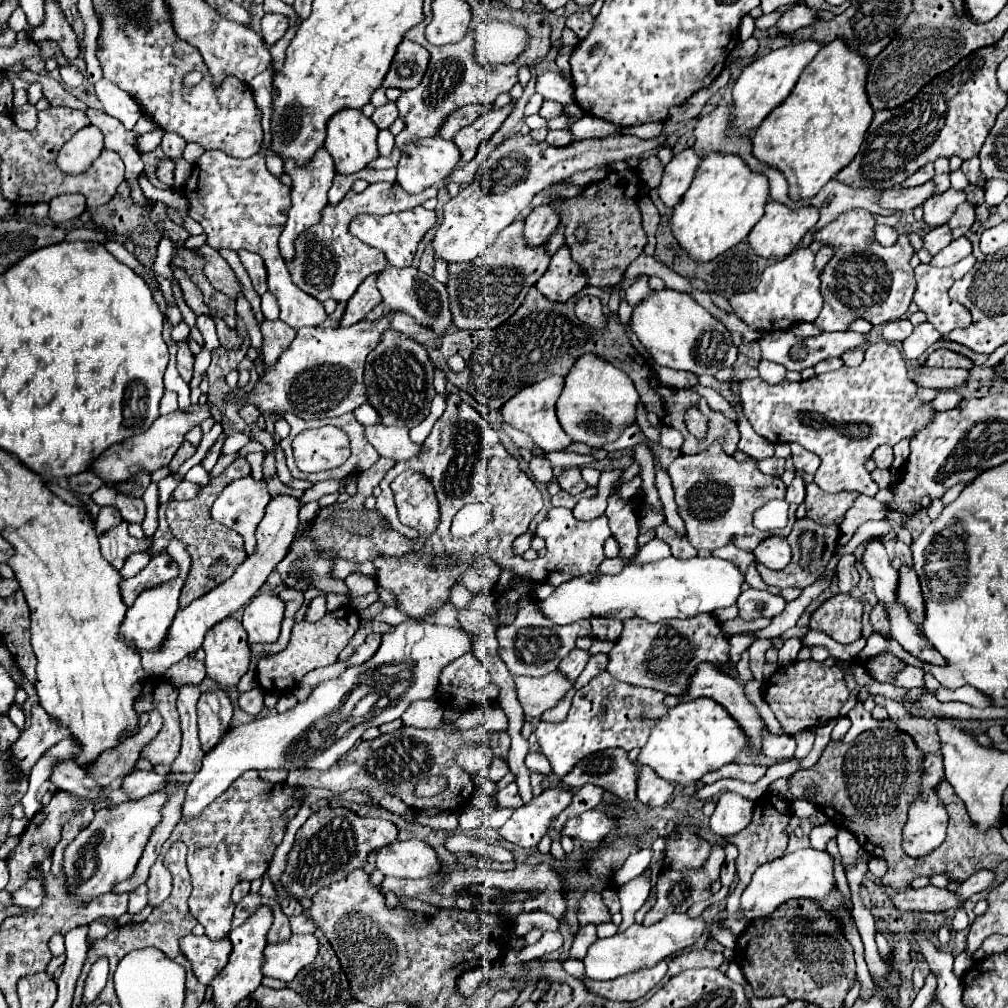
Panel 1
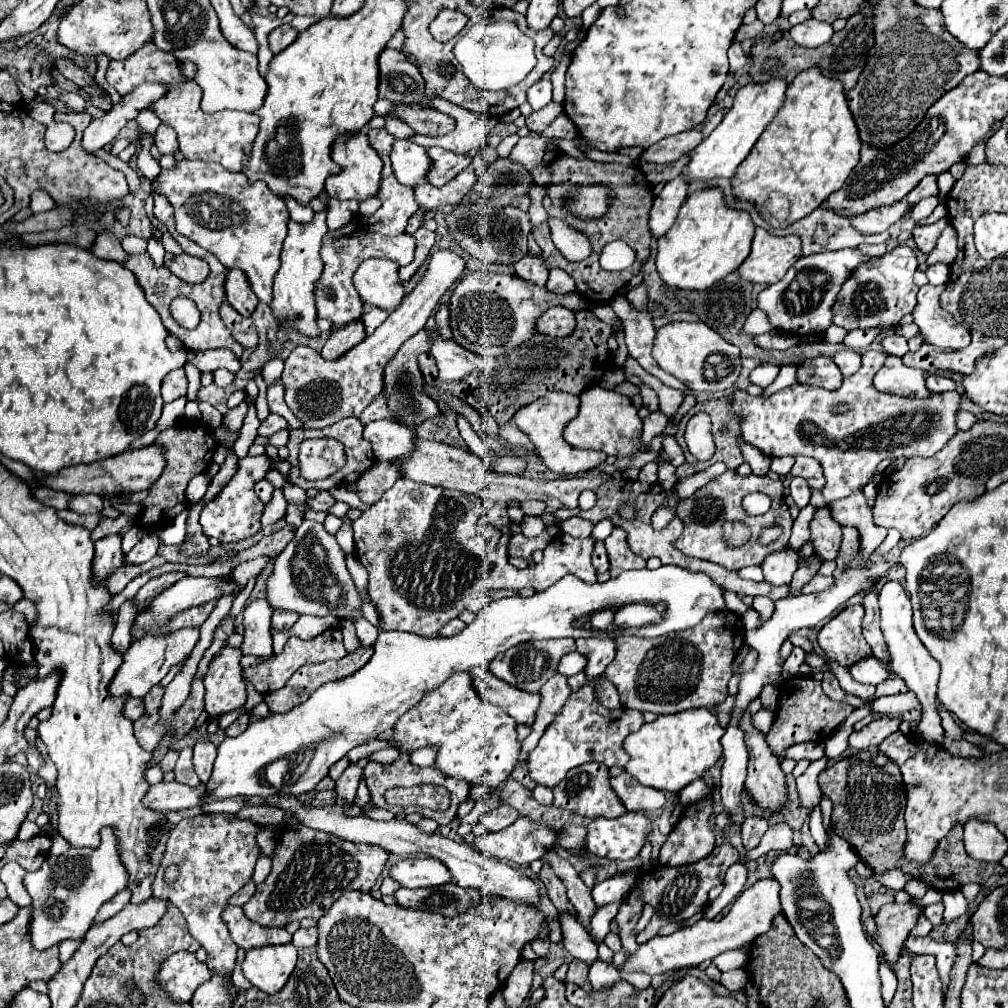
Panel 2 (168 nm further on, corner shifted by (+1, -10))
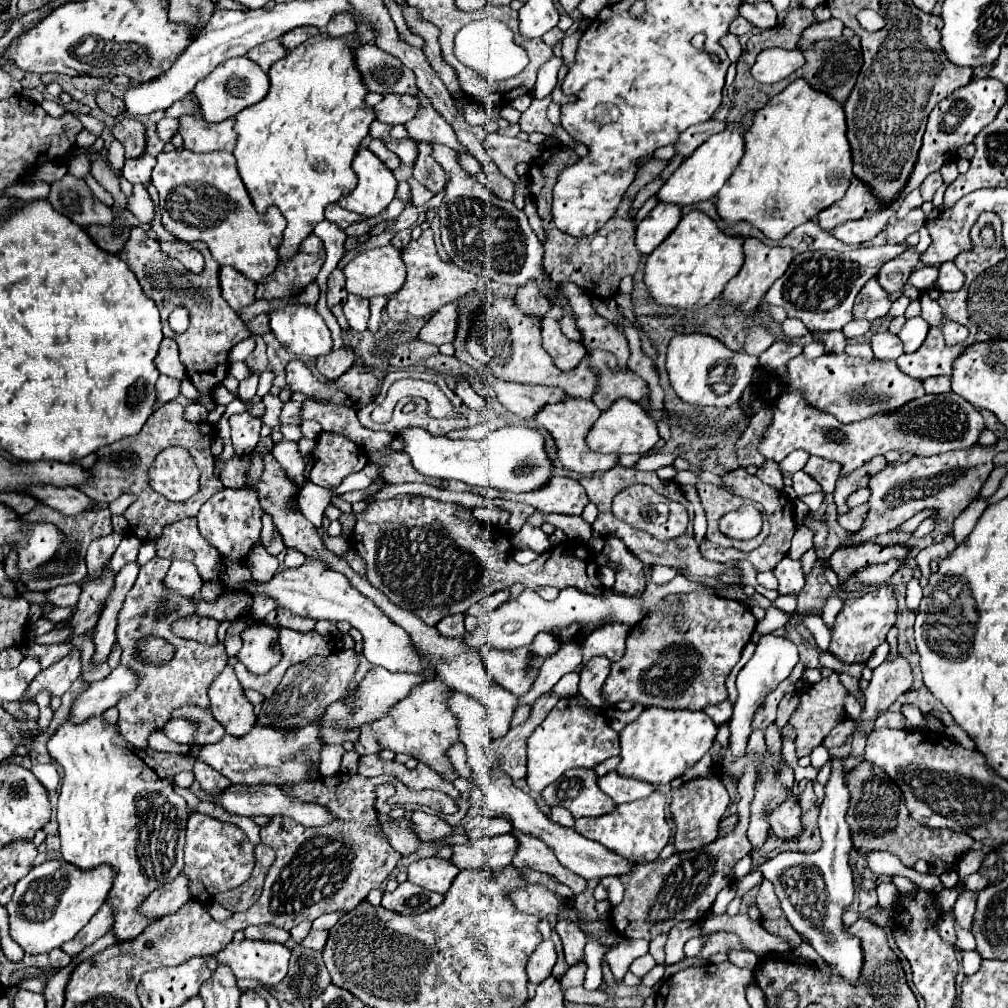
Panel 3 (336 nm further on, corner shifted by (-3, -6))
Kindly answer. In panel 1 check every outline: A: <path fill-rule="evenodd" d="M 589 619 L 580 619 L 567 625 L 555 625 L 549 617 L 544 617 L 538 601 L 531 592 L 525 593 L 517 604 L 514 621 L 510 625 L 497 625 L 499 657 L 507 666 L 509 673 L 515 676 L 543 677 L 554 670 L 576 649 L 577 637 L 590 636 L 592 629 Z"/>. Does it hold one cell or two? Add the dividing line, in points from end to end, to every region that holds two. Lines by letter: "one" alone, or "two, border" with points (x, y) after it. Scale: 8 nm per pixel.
A: one

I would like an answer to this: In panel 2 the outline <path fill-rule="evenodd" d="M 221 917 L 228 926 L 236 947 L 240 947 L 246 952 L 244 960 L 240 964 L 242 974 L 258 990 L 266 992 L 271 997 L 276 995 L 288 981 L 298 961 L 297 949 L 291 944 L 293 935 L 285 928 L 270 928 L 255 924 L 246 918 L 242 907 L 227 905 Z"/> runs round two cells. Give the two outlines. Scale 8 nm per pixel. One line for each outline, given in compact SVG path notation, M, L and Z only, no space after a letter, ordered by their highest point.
M227 905L221 917L228 926L236 947L245 951L252 948L289 944L293 939L293 935L285 928L260 926L248 920L242 907Z
M291 943L252 948L245 952L240 964L242 974L258 990L271 997L284 987L298 961L297 949Z

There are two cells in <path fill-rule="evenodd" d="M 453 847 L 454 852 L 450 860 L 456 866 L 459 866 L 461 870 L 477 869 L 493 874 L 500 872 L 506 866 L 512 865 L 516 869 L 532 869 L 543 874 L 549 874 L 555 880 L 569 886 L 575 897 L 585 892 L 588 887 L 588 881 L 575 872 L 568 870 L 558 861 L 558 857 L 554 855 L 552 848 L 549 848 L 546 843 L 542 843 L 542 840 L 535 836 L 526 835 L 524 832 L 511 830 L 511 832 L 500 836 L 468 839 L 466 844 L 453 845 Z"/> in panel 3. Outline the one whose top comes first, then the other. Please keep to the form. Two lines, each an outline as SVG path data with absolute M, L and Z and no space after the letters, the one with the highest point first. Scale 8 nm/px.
M511 830L520 844L518 853L512 859L512 866L516 869L532 869L555 878L559 882L570 887L574 896L582 894L588 887L588 881L575 872L568 870L554 855L552 848L542 843L542 840L535 836Z
M515 834L468 839L466 844L453 845L451 862L461 870L477 869L492 874L510 866L520 844Z

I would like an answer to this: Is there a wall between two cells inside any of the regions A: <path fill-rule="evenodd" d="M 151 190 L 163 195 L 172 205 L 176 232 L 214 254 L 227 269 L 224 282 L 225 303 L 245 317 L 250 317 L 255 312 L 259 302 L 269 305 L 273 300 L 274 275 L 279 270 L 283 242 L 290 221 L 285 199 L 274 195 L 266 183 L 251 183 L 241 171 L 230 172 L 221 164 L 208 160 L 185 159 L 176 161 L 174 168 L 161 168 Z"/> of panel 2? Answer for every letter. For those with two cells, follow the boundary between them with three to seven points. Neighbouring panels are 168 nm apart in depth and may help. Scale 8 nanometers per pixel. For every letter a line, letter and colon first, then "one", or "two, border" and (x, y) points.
A: two, border (227, 270), (234, 267), (239, 269), (245, 275), (251, 291), (259, 301)

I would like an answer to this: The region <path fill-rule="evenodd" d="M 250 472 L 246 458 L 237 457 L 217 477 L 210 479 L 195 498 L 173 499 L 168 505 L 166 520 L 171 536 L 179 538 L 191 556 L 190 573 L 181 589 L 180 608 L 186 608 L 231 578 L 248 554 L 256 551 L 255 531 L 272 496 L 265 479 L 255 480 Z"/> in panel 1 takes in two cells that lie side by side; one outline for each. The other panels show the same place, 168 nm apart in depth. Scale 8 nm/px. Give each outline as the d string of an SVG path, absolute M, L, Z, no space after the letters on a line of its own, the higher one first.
M237 457L217 477L210 479L195 498L184 501L173 499L168 505L166 520L171 529L171 536L179 538L179 541L186 545L187 552L191 556L190 573L181 589L180 608L186 608L196 598L208 594L210 590L223 584L235 574L244 559L247 559L248 553L245 551L241 534L216 522L211 516L211 507L228 484L244 476L250 476L250 472L251 466L246 458Z
M251 475L244 476L228 484L219 494L211 507L211 516L216 522L224 524L224 526L228 526L236 533L241 534L246 553L253 554L256 551L255 531L259 522L265 516L265 510L271 497L265 479L255 480Z

